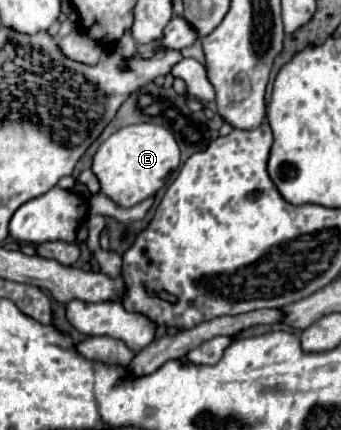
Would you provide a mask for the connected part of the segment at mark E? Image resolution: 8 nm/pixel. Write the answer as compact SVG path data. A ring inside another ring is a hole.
M151 122L133 124L111 134L93 156L93 172L101 182L101 192L123 208L131 208L165 186L169 174L179 166L181 152L173 134Z

